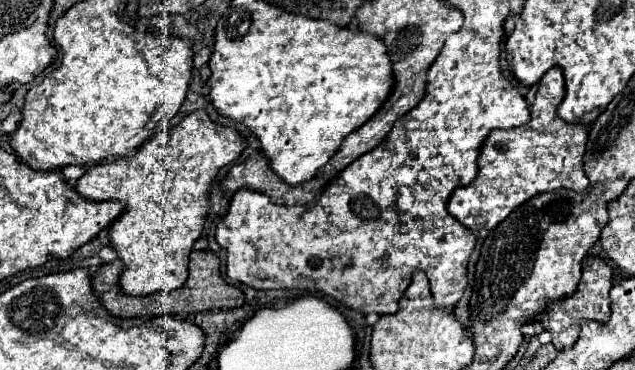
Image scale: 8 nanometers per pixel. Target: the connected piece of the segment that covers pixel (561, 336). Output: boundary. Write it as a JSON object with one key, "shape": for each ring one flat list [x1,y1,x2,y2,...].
{"shape":[[588,256,582,264,582,278,578,284,578,290,568,296,566,300,562,300,560,304,552,304,542,316,540,322,544,326,544,330,548,330,552,334,552,344,556,350,564,350,570,348,576,338,578,338,578,324,582,318,592,318,596,322,606,322,610,318,610,292,612,288,612,270,610,266,600,258,600,256]]}

